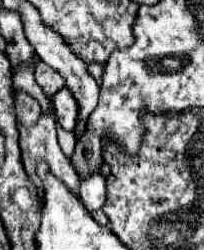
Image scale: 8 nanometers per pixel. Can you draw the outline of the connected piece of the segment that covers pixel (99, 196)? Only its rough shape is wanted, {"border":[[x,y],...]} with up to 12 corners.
{"border":[[104,177],[82,181],[80,201],[94,213],[106,203]]}

